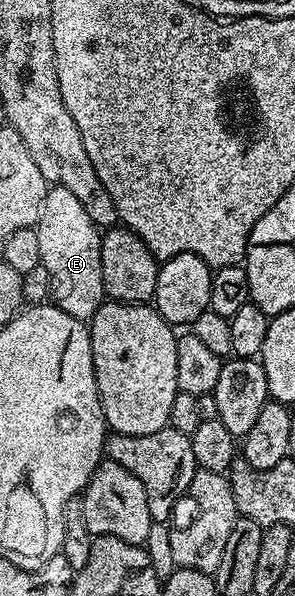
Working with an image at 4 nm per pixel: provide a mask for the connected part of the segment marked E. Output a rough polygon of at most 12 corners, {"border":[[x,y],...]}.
{"border":[[71,190],[35,225],[51,302],[92,321],[106,303],[101,237]]}

